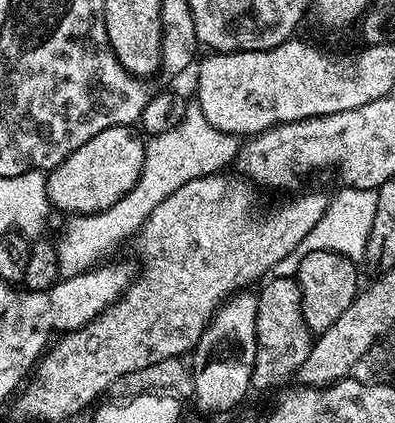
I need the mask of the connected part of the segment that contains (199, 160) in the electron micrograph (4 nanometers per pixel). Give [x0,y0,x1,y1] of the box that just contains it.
[55,105,239,277]

